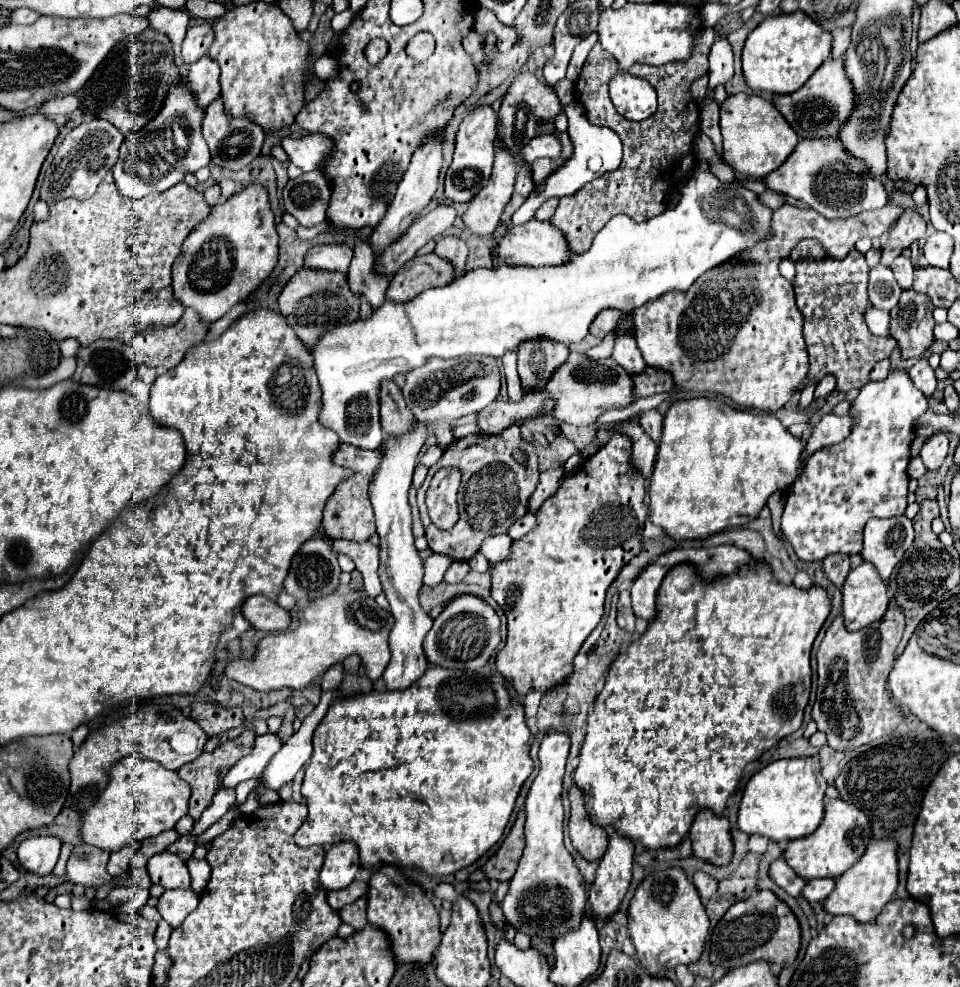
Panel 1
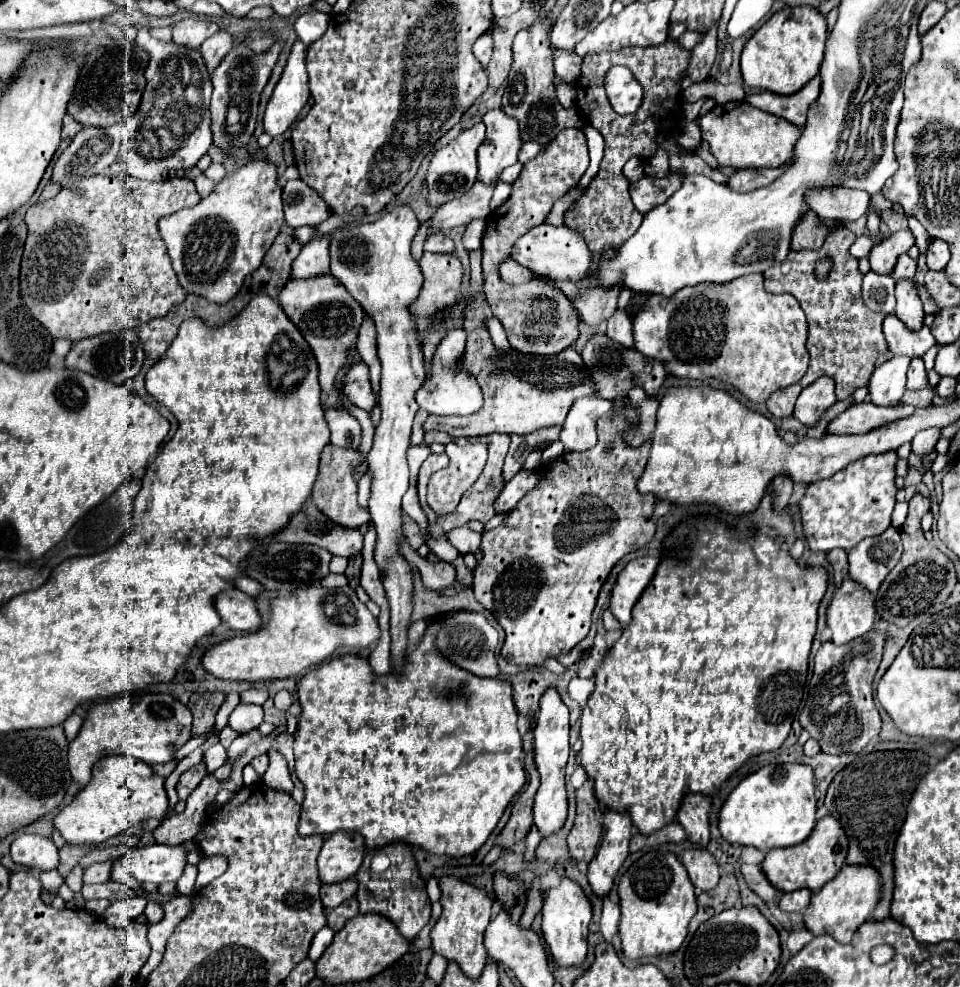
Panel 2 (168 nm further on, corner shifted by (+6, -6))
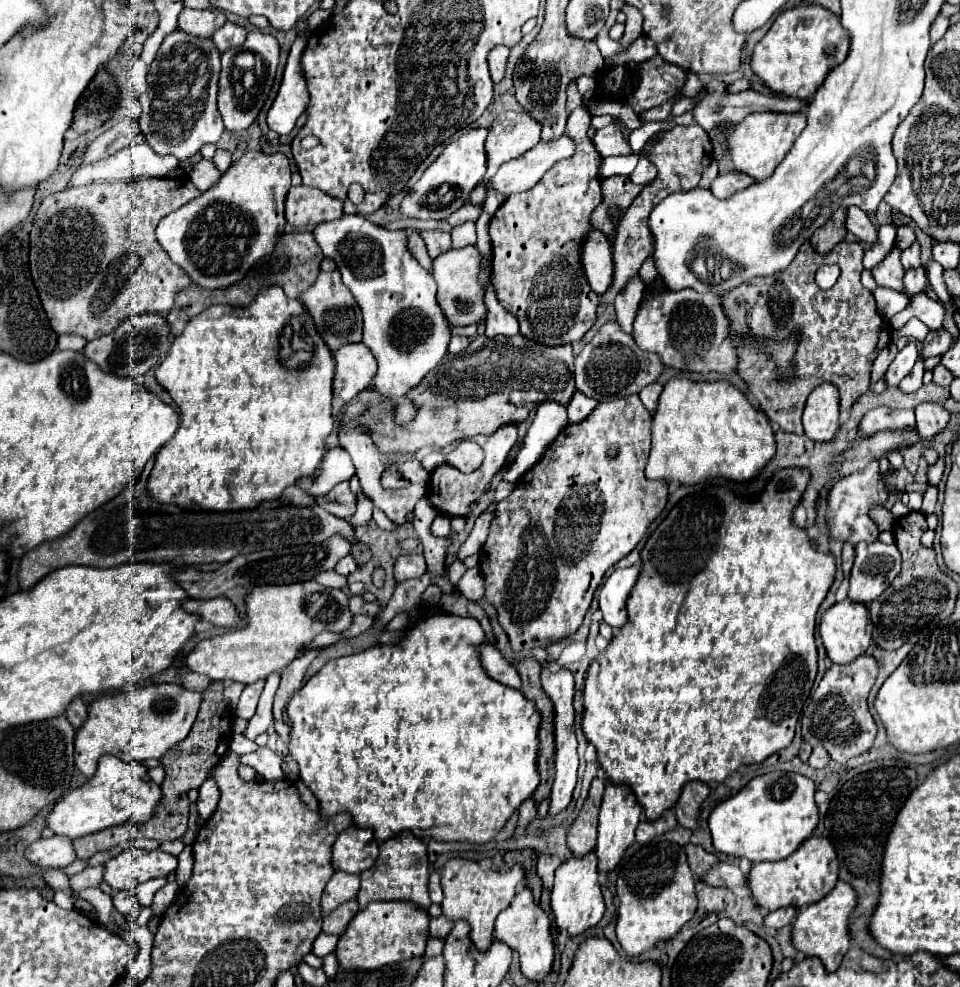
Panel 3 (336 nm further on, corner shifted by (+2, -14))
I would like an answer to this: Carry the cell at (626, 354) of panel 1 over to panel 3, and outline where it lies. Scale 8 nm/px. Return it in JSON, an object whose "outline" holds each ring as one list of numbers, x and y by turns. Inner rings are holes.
{"outline":[[636,274,636,278,628,282,628,288,624,286,624,290,620,290,620,298,616,298,614,302,616,320,622,326,622,330,628,334,632,332,632,320,636,318,636,310,640,306,642,292,644,292,644,280]]}

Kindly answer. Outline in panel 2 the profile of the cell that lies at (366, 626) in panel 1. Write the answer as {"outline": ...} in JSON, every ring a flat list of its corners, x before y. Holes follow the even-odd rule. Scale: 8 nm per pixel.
{"outline":[[322,586,300,588,292,596,276,598,272,604,270,622,254,634,236,636,212,646,204,658,204,668,222,680,236,682,268,682,290,678,304,672,308,666,322,664,336,648,354,644,356,648,372,648,380,640,378,620,362,604,354,588,326,590]]}

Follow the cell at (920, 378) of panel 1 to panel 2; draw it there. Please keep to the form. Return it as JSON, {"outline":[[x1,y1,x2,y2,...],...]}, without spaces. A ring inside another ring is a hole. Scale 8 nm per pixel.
{"outline":[[912,358,910,362,910,370,908,370,908,390,922,390,928,386,928,376,924,370,924,362,922,358]]}

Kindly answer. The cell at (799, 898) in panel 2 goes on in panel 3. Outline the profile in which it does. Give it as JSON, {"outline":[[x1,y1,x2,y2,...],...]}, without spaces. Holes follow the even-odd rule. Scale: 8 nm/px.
{"outline":[[792,906,780,908,780,910,776,910,776,912,768,912,768,914,764,916,764,926,774,928,774,930,780,930,780,928,788,926,794,916,796,916,796,908,792,908]]}

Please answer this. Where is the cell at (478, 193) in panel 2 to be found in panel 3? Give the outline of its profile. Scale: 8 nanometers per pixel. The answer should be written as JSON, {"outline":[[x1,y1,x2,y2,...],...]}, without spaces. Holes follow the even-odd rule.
{"outline":[[562,134,556,142,544,142,544,140,540,140,532,150,528,150,528,154,522,154,520,158,514,158,512,162,504,162,504,166,500,166,500,170,496,172,496,176,490,180,488,186,478,184,478,186,472,190,470,200,472,200,474,204,484,204,486,188,496,190,496,192,502,192,504,196,510,196,510,194,516,194,516,192,526,192,526,190,530,190,530,188,544,176,544,172,548,172,548,168,550,168,552,164,556,164,556,162,562,160,562,158,570,158,574,152,576,152,576,144,574,144,572,138,568,138,566,134]]}

